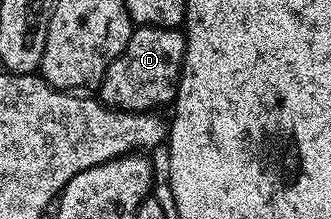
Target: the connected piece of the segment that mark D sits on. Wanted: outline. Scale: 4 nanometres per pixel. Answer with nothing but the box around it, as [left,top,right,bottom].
[98,26,184,112]

